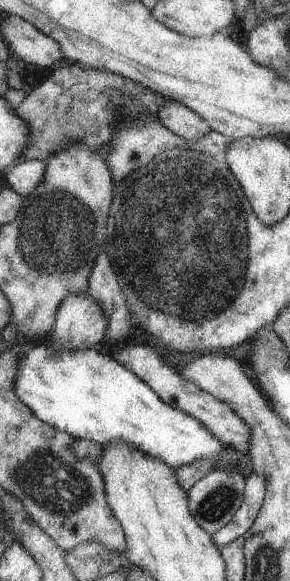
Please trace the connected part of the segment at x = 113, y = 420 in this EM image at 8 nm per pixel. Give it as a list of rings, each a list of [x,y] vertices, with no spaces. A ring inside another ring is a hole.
[[[48,339],[36,341],[36,344],[38,347],[31,349],[19,371],[16,391],[19,398],[33,409],[39,419],[52,427],[75,438],[93,441],[102,447],[112,442],[125,442],[173,469],[195,460],[206,460],[217,466],[222,461],[224,452],[228,451],[227,445],[213,435],[209,428],[178,408],[170,407],[146,382],[139,380],[129,368],[123,367],[113,357],[96,353],[95,347],[55,354],[48,345]]]

